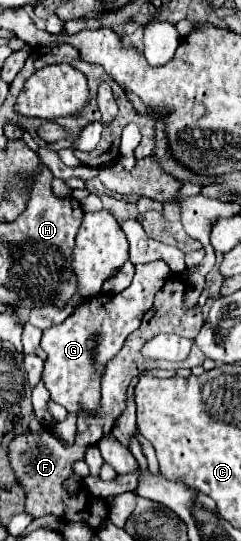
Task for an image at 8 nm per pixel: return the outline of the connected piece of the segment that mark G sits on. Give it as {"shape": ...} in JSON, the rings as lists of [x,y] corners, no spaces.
{"shape":[[[165,261],[137,265],[133,283],[125,291],[85,299],[85,303],[79,305],[71,317],[43,331],[41,349],[47,353],[43,381],[55,403],[63,405],[75,415],[79,411],[97,409],[101,393],[99,379],[105,363],[123,347],[129,333],[139,327],[145,311],[149,311],[153,305],[153,295],[161,289],[161,281],[165,279],[169,279],[169,265]]]}

